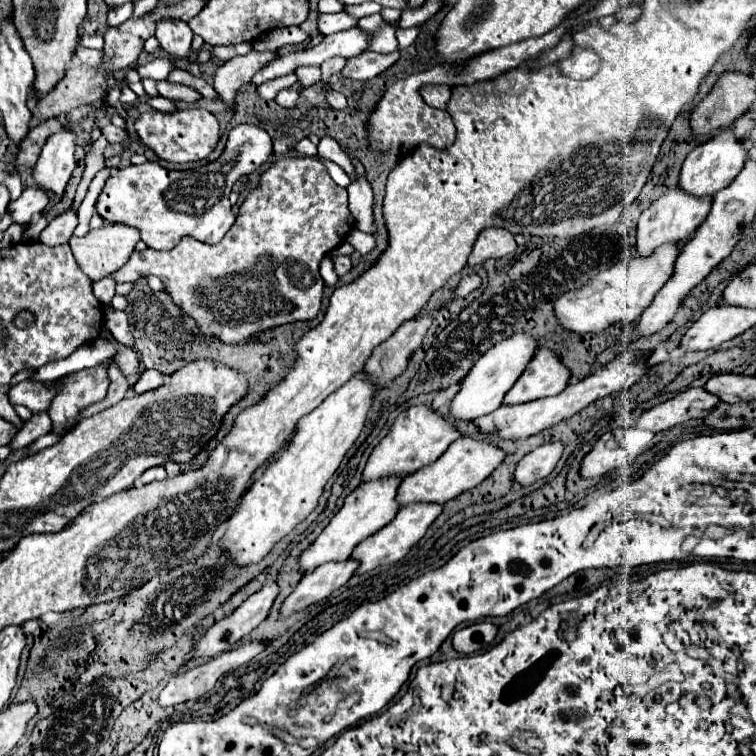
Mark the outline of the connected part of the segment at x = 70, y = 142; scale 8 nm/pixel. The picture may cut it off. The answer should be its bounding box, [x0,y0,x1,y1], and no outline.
[34,125,76,195]

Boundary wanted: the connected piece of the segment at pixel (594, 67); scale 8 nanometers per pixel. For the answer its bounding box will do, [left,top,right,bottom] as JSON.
[556,53,600,79]

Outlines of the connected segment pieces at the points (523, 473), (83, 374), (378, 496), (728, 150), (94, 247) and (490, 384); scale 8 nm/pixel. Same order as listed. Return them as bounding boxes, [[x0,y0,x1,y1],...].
[[514,443,562,487],[50,363,110,433],[300,479,402,573],[680,129,746,195],[72,223,140,282],[450,331,536,423]]

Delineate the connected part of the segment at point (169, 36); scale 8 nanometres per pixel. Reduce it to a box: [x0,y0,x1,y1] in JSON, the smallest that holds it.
[156,21,192,59]

